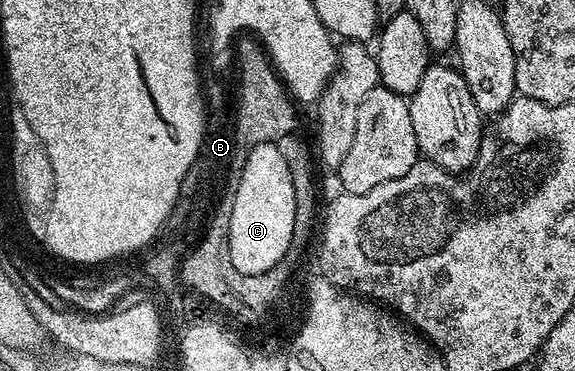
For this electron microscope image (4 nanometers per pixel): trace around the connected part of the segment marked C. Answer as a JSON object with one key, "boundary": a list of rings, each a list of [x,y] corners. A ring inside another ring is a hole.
{"boundary":[[[276,143],[259,144],[250,150],[241,177],[238,178],[237,189],[232,193],[231,199],[233,201],[232,247],[236,269],[249,275],[251,270],[260,271],[261,268],[268,266],[274,268],[282,258],[290,255],[294,247],[295,186],[291,186],[291,170],[287,170],[287,162],[283,162],[283,154],[279,154]]]}

